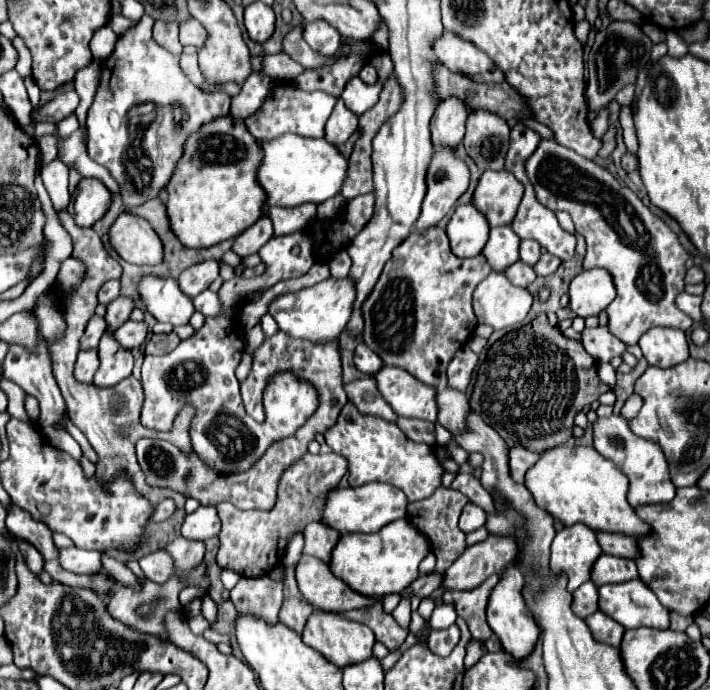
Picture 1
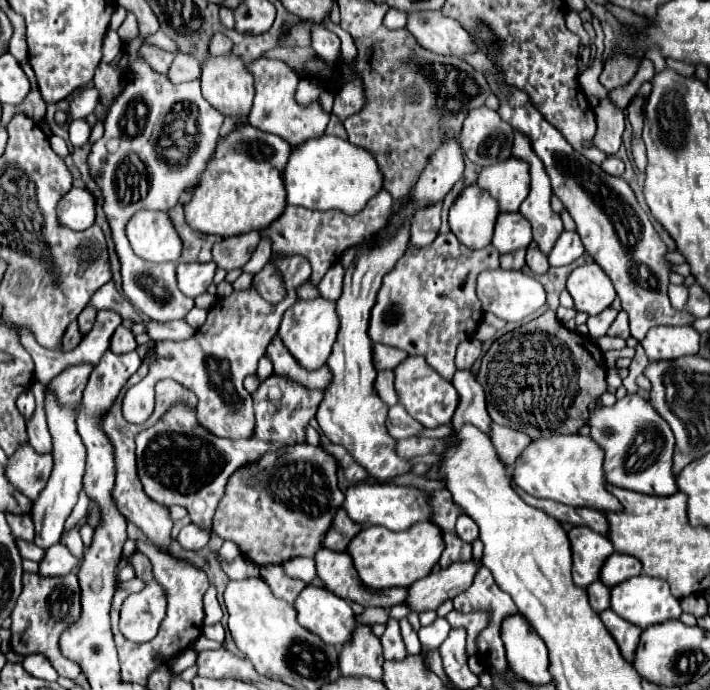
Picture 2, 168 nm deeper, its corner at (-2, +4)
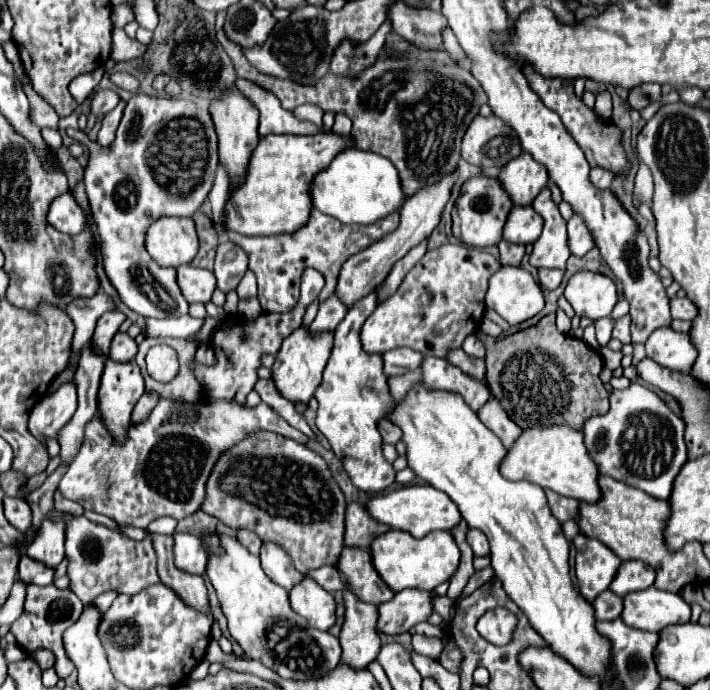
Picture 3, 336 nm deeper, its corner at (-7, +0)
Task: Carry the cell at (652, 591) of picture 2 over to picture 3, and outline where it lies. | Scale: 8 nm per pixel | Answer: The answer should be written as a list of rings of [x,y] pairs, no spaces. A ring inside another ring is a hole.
[[[648,587],[624,597],[622,621],[634,629],[658,633],[666,625],[688,623],[690,605],[676,593]]]

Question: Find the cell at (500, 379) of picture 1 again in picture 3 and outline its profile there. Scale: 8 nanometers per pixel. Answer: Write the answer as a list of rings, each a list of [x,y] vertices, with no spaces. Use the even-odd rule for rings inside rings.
[[[546,315],[526,331],[494,341],[486,351],[490,393],[520,429],[568,425],[580,431],[586,419],[606,413],[608,391],[600,381],[602,367],[596,349],[556,329],[556,315]]]

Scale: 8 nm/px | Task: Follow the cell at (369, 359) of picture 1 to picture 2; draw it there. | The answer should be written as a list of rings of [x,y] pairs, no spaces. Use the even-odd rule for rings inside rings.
[[[373,345],[373,363],[377,371],[383,369],[395,369],[399,363],[407,359],[407,351],[397,349],[397,347],[387,347],[387,345]]]

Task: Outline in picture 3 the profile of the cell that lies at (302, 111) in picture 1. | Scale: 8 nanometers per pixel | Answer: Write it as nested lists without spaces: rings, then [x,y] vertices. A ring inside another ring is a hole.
[[[238,77],[236,87],[260,111],[260,127],[258,127],[260,137],[266,137],[270,133],[276,133],[276,135],[282,135],[282,133],[288,133],[288,135],[316,135],[320,131],[310,121],[298,121],[292,115],[292,111],[286,111],[280,105],[280,101],[276,101],[276,97],[272,97],[272,93],[268,93],[266,89],[260,89],[260,85],[252,85],[252,81]]]

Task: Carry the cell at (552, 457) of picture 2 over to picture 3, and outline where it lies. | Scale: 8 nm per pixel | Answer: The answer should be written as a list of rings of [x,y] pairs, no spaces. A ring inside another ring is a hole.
[[[566,425],[526,429],[504,457],[504,465],[500,467],[500,471],[512,481],[532,481],[542,489],[550,489],[576,501],[598,503],[602,497],[602,491],[598,487],[600,471],[596,469],[592,457],[588,457],[584,433],[574,431]]]

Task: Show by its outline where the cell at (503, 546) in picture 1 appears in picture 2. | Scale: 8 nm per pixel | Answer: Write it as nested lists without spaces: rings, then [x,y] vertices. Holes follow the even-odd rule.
[[[469,561],[469,563],[459,563],[451,565],[449,569],[443,569],[439,573],[431,573],[407,589],[407,599],[405,605],[415,611],[431,611],[437,609],[443,601],[457,597],[467,585],[471,585],[471,579],[479,571],[481,563],[479,561]]]

